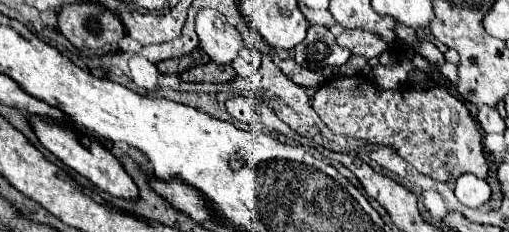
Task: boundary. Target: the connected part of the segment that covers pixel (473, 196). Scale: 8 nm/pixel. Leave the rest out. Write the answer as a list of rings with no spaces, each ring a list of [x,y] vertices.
[[[461,175],[455,183],[455,197],[467,207],[481,207],[489,201],[491,189],[485,179],[475,175]]]

